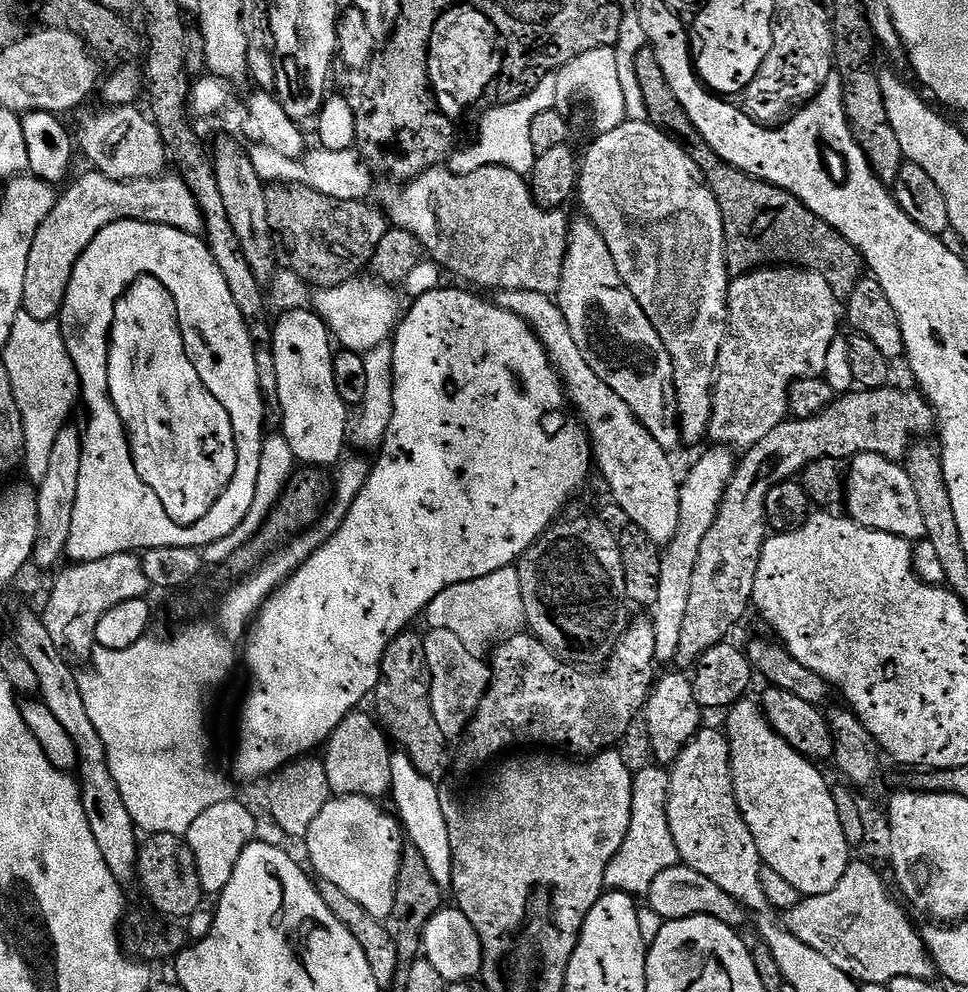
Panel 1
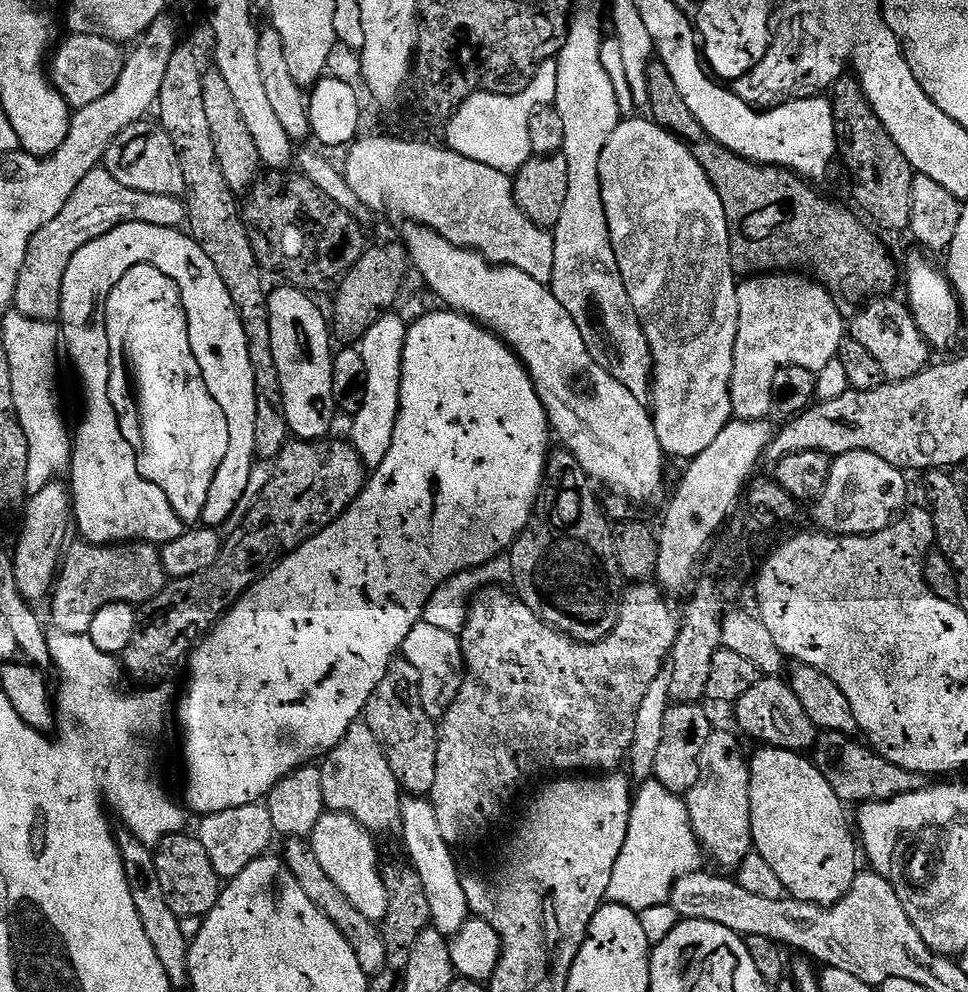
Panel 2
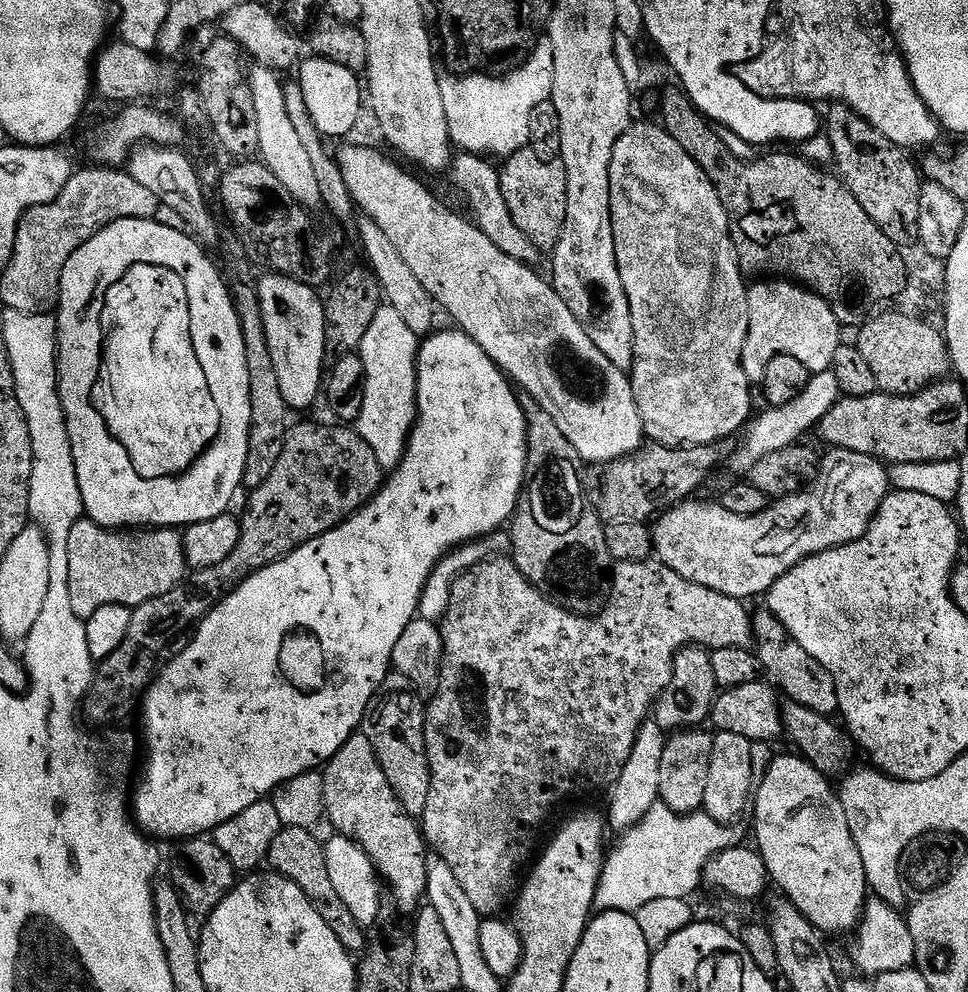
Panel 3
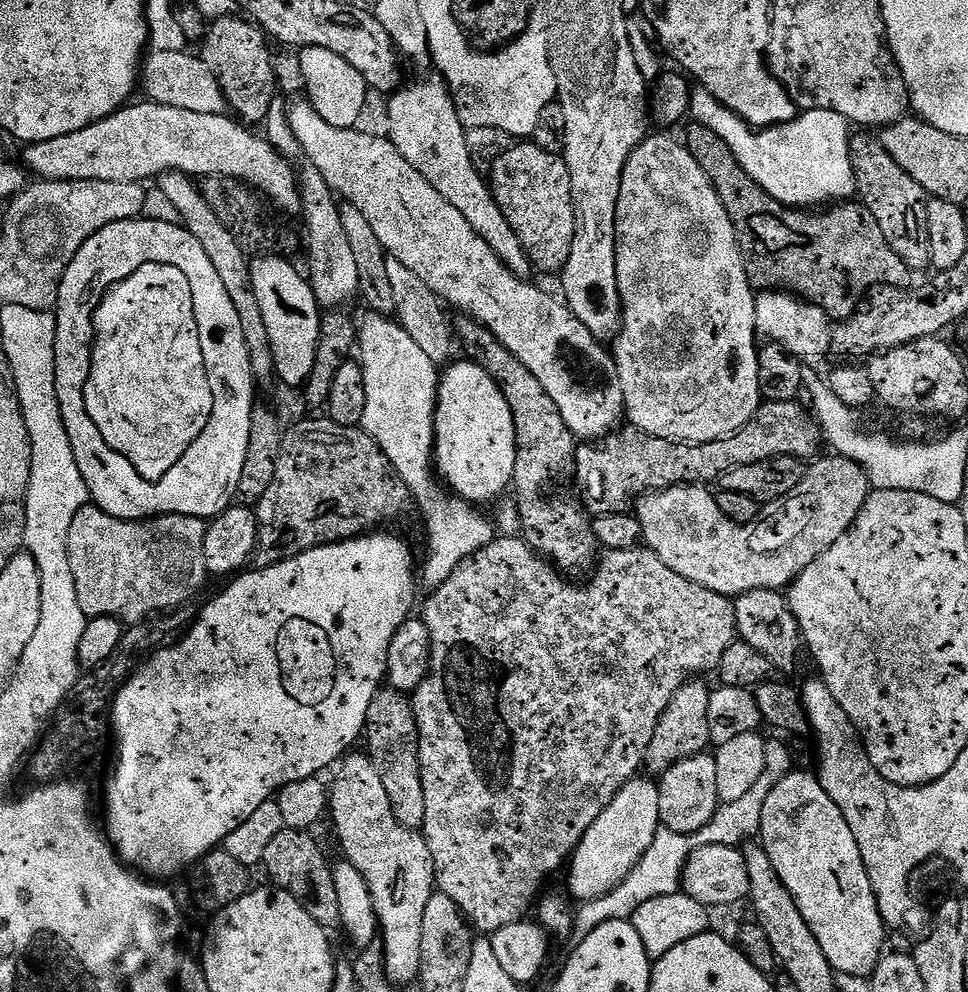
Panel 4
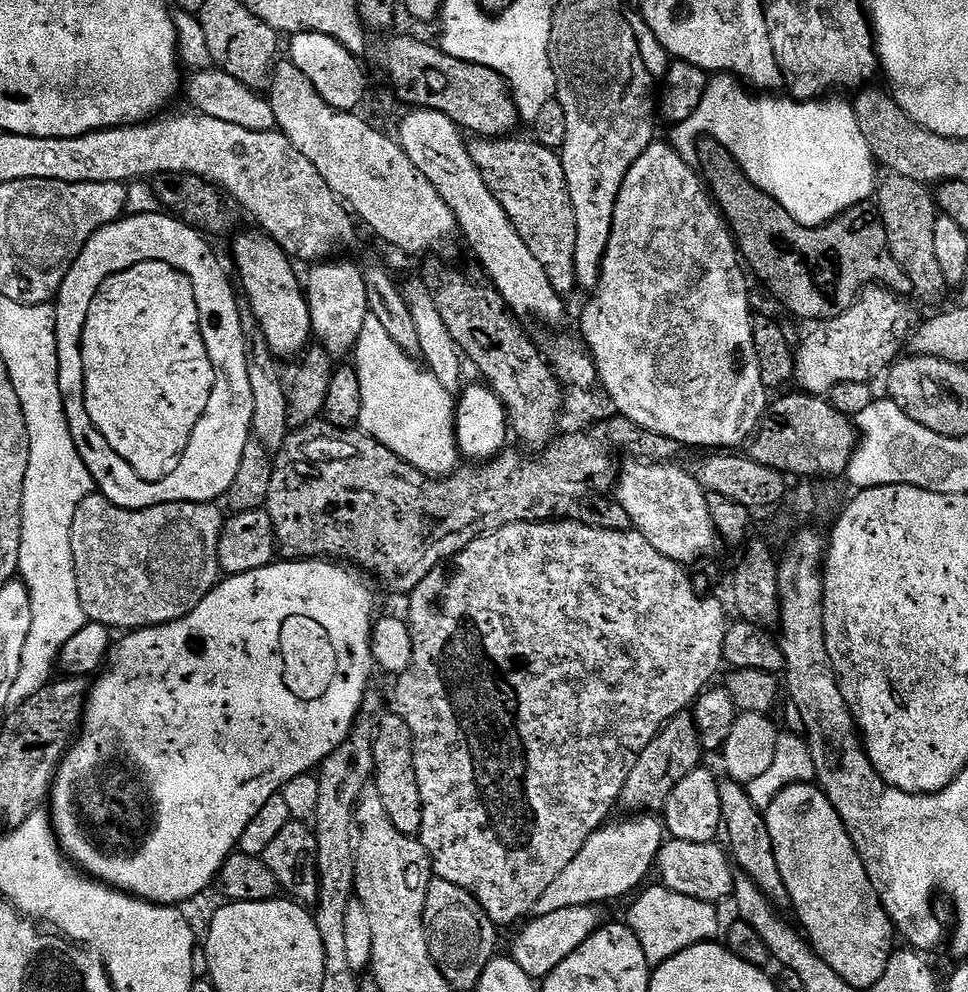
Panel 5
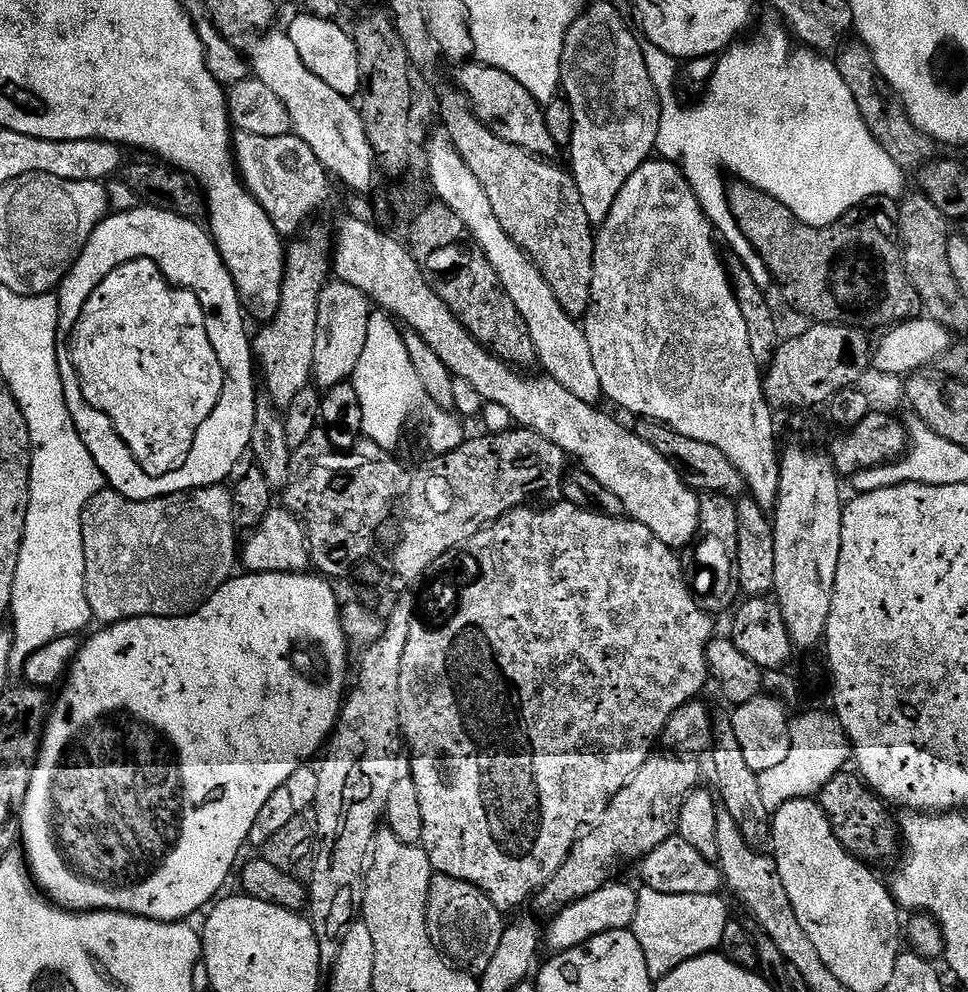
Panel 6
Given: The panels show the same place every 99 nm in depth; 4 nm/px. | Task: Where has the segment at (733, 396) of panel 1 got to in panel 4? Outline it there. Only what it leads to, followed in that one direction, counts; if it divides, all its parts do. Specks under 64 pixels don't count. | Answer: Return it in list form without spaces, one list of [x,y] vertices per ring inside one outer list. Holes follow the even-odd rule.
[[[764,290],[756,298],[756,335],[765,341],[781,346],[800,359],[801,364],[820,364],[832,352],[830,317],[807,300],[786,292]]]

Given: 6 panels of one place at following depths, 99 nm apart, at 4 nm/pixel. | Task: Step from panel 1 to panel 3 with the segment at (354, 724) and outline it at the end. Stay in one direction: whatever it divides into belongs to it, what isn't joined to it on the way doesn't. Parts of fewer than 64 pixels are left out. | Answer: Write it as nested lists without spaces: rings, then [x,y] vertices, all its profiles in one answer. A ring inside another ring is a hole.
[[[363,734],[351,736],[342,746],[342,750],[338,750],[338,754],[334,754],[334,758],[329,760],[322,769],[324,773],[324,810],[326,813],[327,823],[332,823],[337,833],[351,840],[355,840],[356,845],[361,848],[367,856],[372,859],[372,864],[376,868],[377,873],[390,891],[391,899],[395,900],[396,905],[400,907],[401,913],[412,914],[421,907],[422,897],[428,891],[428,857],[430,855],[429,845],[426,843],[421,825],[417,823],[413,817],[409,816],[408,811],[402,806],[402,802],[398,802],[398,798],[394,794],[394,790],[390,786],[390,782],[386,782],[386,774],[382,770],[382,766],[378,762],[378,758],[374,754],[374,746],[370,746],[370,738],[366,738]]]

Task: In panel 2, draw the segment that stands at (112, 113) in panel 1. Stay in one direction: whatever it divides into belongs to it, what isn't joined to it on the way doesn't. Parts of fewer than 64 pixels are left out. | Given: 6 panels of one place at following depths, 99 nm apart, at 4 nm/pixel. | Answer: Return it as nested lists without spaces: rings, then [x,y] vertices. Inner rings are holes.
[[[147,119],[139,120],[134,126],[126,126],[114,142],[106,150],[102,167],[122,186],[130,186],[130,190],[142,190],[142,194],[162,194],[163,196],[183,197],[187,193],[186,178],[182,175],[182,162],[178,158],[178,150],[174,150],[174,142],[170,142],[170,134],[160,127],[159,123],[148,124]]]

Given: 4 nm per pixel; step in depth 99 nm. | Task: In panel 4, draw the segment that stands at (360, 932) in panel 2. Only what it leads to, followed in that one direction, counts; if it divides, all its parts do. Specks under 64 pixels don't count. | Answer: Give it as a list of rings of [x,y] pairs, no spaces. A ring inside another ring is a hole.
[[[283,828],[274,839],[270,841],[269,848],[262,861],[262,868],[268,871],[273,885],[286,890],[318,922],[325,930],[340,928],[342,910],[338,907],[338,890],[334,890],[333,865],[328,864],[324,852],[320,849],[318,841],[312,837],[313,833],[299,828]]]

